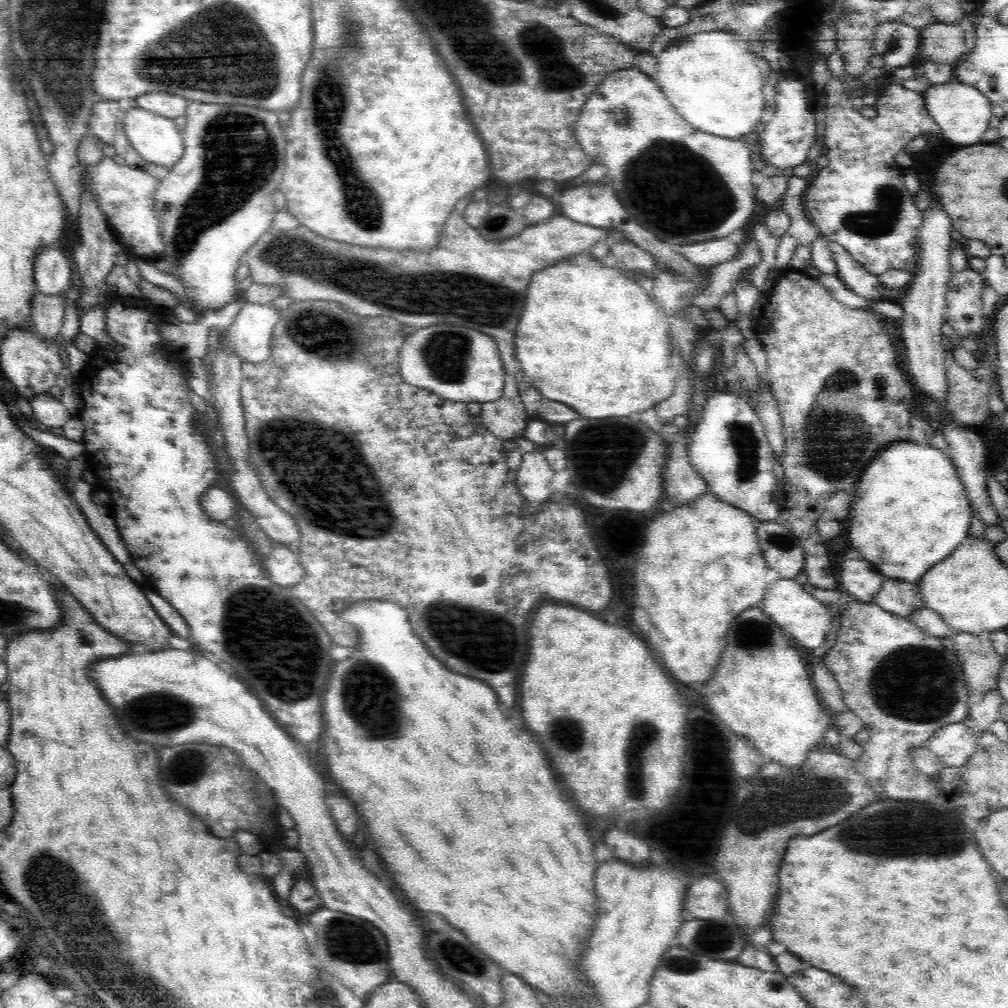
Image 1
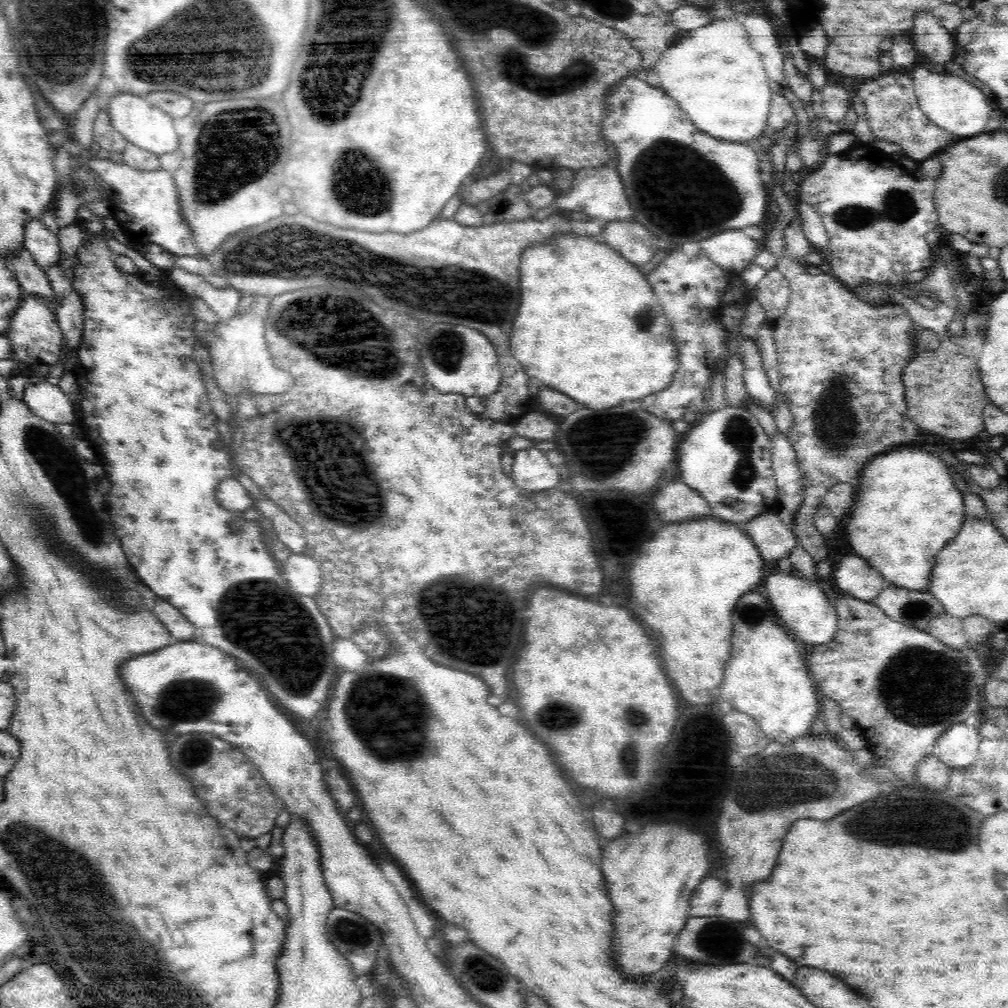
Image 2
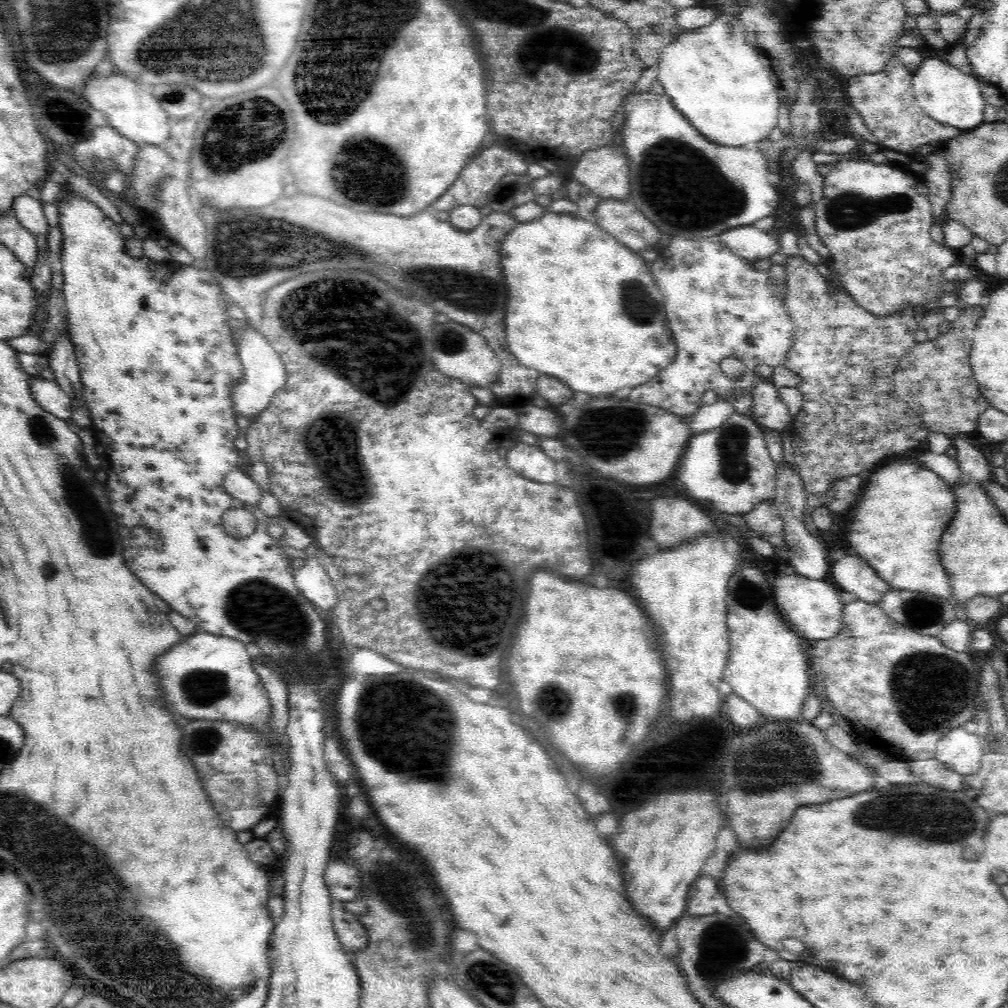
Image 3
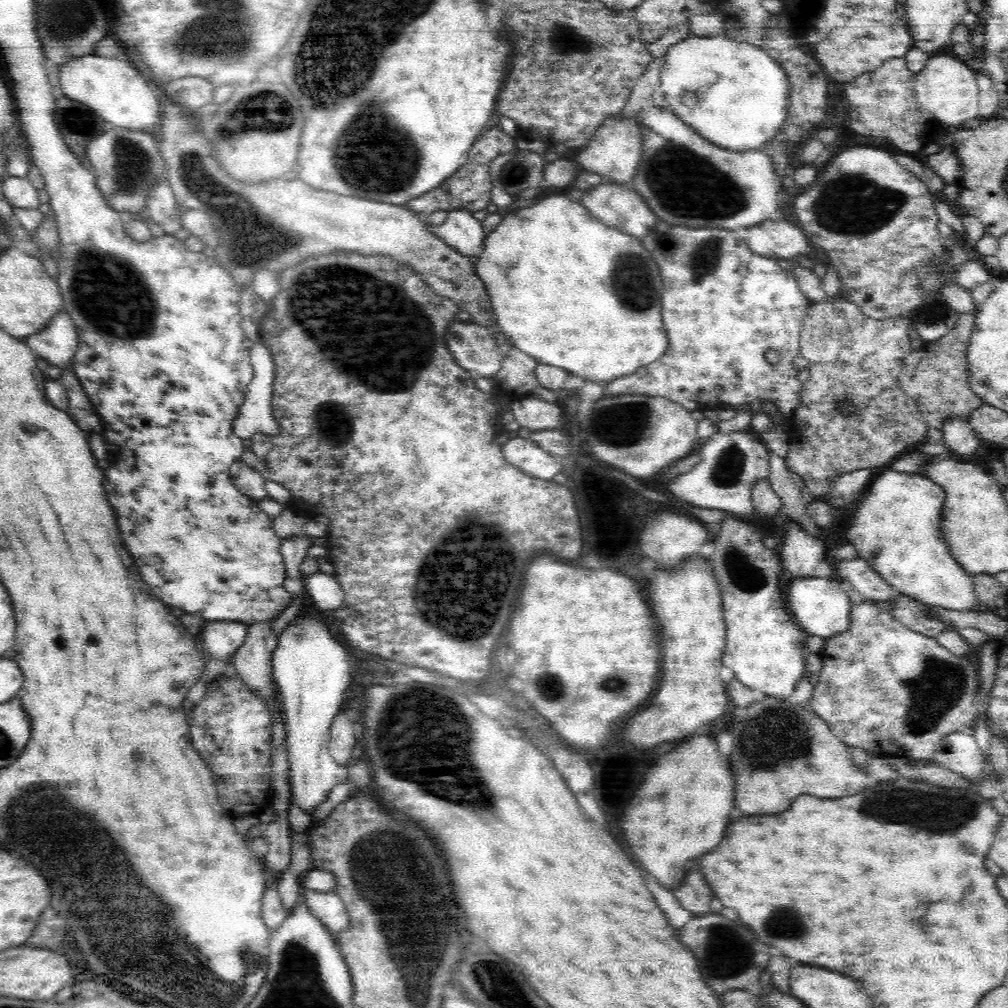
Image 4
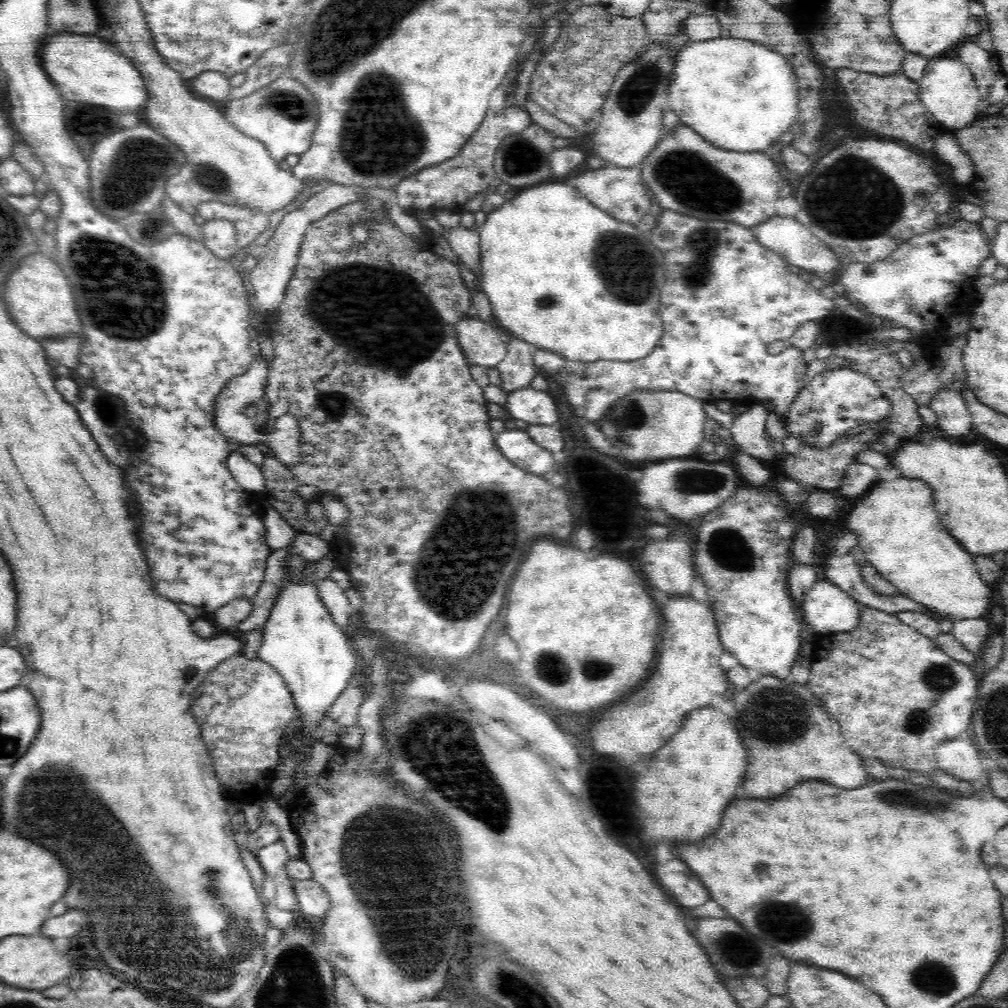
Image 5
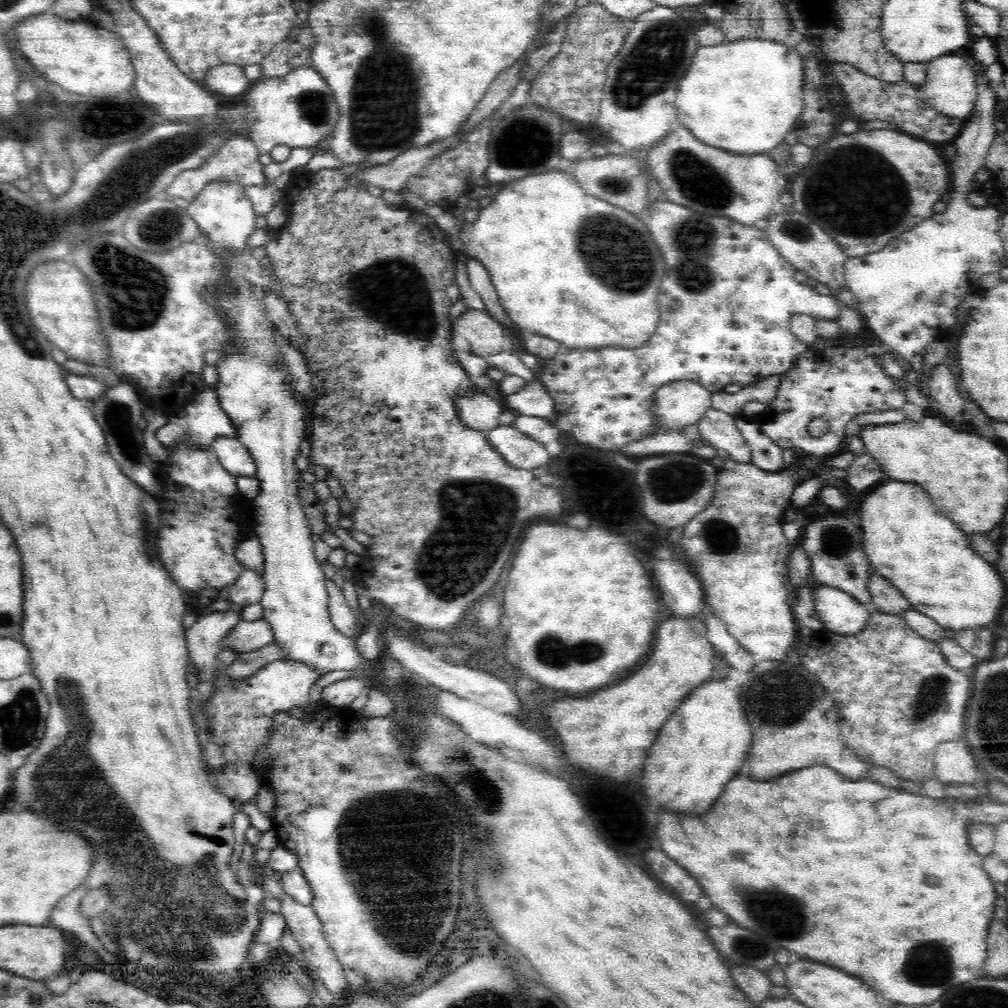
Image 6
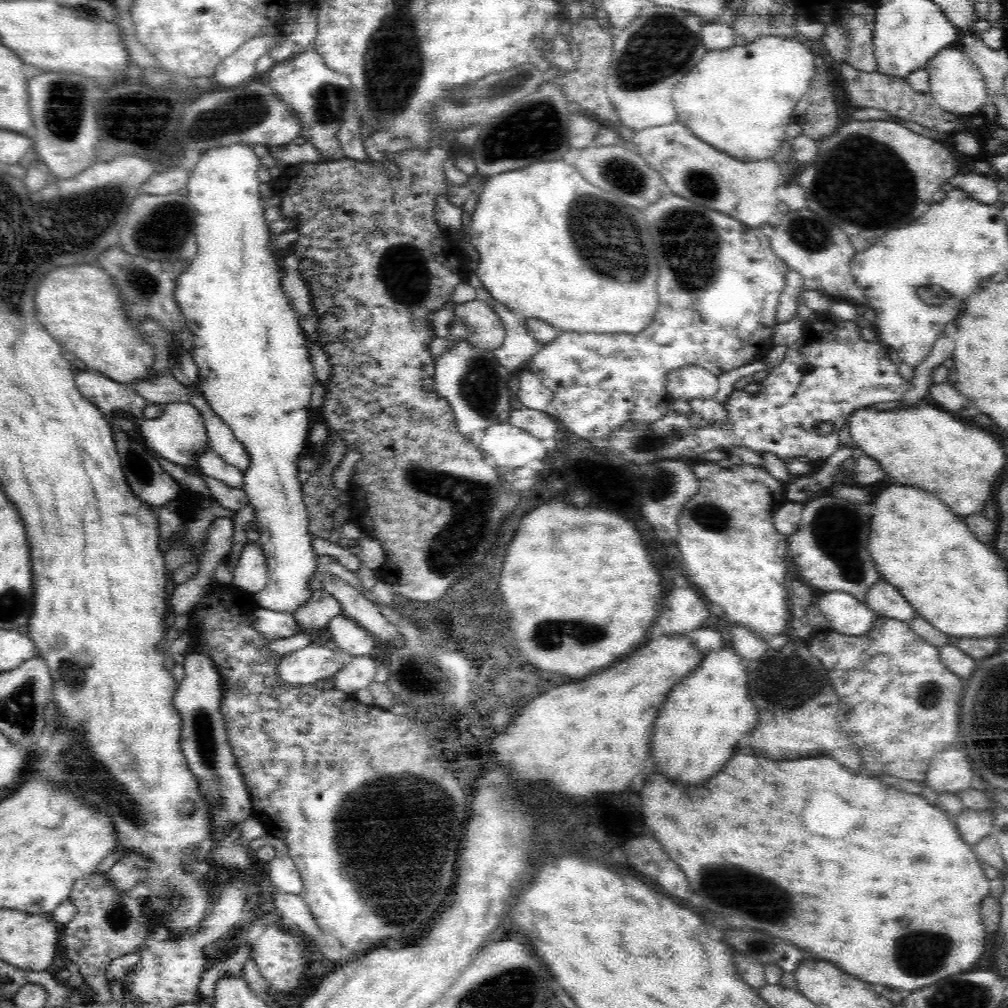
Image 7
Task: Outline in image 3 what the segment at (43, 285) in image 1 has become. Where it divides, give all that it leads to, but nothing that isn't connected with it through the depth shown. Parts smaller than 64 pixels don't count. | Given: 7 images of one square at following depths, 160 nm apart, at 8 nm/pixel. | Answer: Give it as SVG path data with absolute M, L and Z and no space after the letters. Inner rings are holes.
M22 194L14 200L12 208L20 224L36 238L48 234L49 224L42 211L42 202L36 201L32 196Z

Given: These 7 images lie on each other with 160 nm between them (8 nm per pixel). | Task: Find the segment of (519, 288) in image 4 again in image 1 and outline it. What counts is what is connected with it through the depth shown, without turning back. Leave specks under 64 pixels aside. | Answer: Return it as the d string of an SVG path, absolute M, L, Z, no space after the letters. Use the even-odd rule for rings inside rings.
M587 253L576 254L576 256L564 258L552 267L538 270L532 276L530 284L526 290L525 305L523 306L519 324L516 328L516 354L515 357L521 364L521 370L526 378L530 378L531 384L536 390L548 400L563 402L570 408L574 408L578 414L584 418L608 418L608 416L630 416L634 412L644 412L648 408L654 408L658 402L672 396L677 379L682 372L682 363L672 361L673 342L671 328L668 324L664 309L660 308L653 298L653 295L638 285L634 279L627 277L628 272L612 261L598 261L597 258L589 256Z

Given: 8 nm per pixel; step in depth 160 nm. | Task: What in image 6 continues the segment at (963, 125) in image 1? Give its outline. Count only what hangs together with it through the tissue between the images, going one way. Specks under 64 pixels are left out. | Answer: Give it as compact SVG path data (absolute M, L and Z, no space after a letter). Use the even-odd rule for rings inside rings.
M948 53L927 62L926 80L919 87L925 92L928 104L937 112L960 119L972 116L978 96L977 72L983 68L974 71L968 59L967 56L960 58L954 53Z

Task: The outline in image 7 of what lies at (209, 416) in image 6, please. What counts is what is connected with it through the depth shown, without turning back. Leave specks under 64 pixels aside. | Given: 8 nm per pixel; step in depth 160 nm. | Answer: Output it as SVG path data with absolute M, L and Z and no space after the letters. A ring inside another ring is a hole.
M175 402L163 406L162 414L155 419L140 420L140 436L142 442L161 457L185 468L193 468L198 461L198 456L206 452L209 446L206 425L200 412L190 403Z

